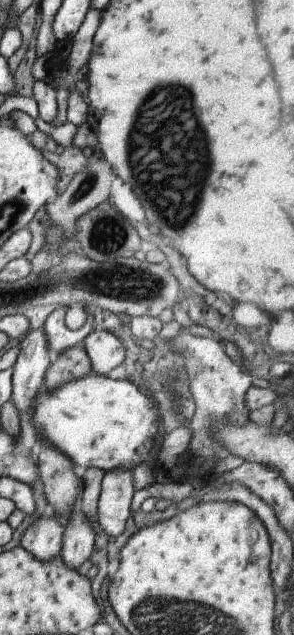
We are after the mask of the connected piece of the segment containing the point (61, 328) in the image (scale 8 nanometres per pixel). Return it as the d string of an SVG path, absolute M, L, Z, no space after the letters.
M58 308L52 311L52 314L46 318L43 330L48 340L48 348L52 352L52 358L55 354L62 354L66 350L70 350L72 346L81 345L89 333L94 330L94 314L93 310L87 311L87 319L85 324L78 330L70 330L64 322L64 315L67 314L67 308Z

